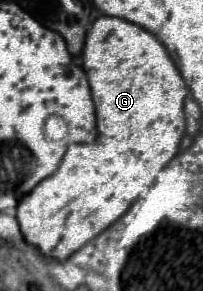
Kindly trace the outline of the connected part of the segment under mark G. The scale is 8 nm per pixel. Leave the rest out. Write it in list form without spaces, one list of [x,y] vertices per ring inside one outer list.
[[[99,17],[85,39],[83,69],[95,101],[99,139],[95,145],[71,145],[59,169],[43,179],[17,205],[17,219],[25,241],[37,247],[43,255],[61,261],[79,251],[129,209],[129,203],[135,201],[145,183],[153,183],[143,179],[153,177],[153,173],[161,171],[177,155],[181,137],[185,135],[183,101],[187,97],[187,85],[163,43],[147,29],[119,17]]]

